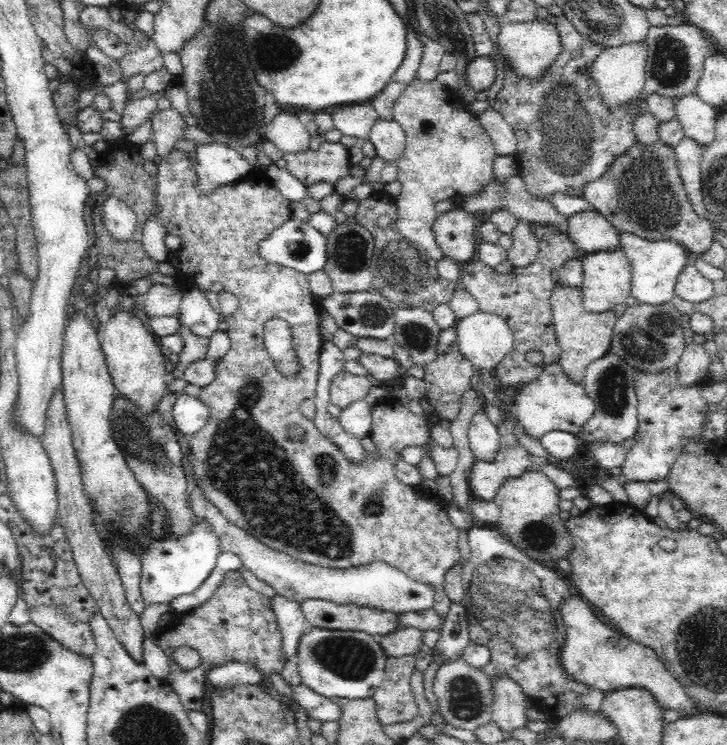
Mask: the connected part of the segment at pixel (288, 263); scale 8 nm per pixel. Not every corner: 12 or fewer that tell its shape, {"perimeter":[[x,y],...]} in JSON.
{"perimeter":[[291,219],[258,242],[260,259],[306,275],[328,260],[325,237]]}

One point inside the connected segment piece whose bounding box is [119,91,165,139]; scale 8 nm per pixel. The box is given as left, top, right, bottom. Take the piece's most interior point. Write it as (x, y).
(136, 111)

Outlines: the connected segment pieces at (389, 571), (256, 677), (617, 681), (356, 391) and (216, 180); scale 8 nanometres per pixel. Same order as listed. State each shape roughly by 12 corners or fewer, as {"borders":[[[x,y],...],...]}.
{"borders":[[[204,502],[220,552],[292,602],[408,613],[433,589],[380,561],[348,569],[272,550]],[[232,660],[206,673],[214,687],[261,684],[250,662]],[[569,595],[557,655],[605,694],[652,693],[664,711],[700,712],[652,648],[612,630]],[[344,368],[332,378],[329,402],[342,409],[365,397],[365,376]],[[216,141],[195,150],[196,193],[234,185],[254,168]]]}

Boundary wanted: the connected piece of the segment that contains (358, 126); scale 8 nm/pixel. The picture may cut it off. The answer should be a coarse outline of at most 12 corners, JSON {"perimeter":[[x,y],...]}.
{"perimeter":[[369,102],[330,115],[343,135],[368,140],[379,120]]}

